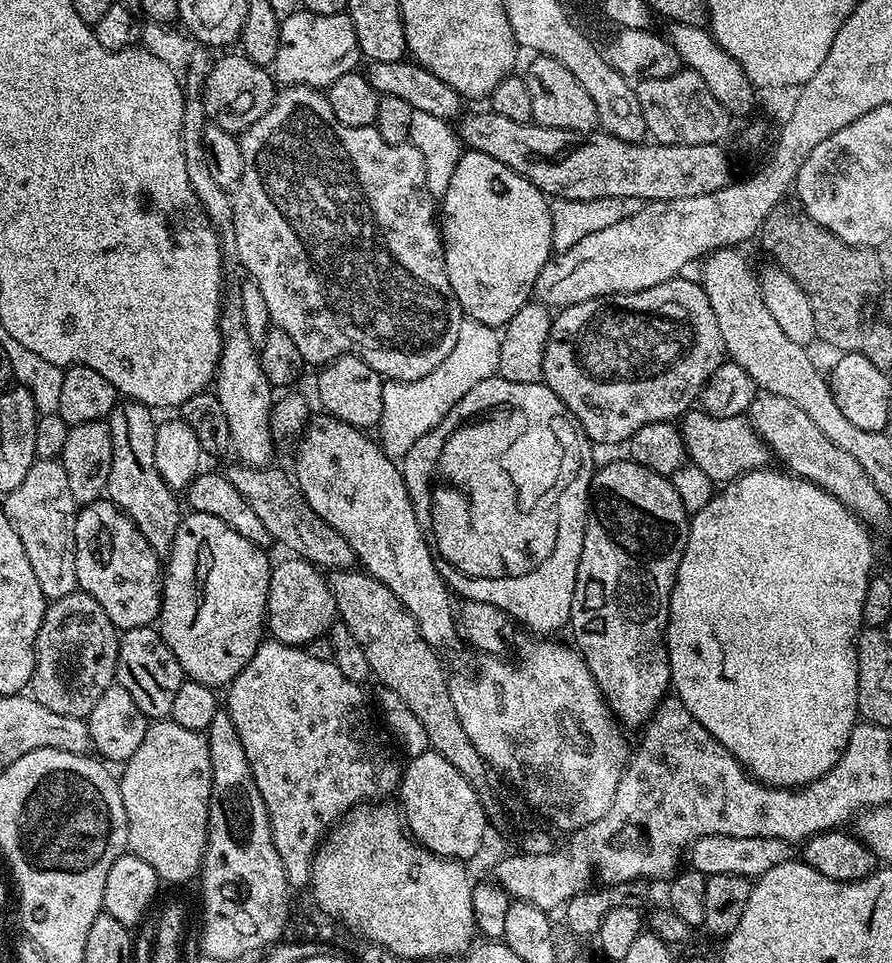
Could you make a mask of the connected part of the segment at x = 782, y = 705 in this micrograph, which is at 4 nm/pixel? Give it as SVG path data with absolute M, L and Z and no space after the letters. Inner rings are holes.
M763 471L749 472L743 477L742 483L729 483L725 492L717 491L712 501L691 517L686 550L682 554L676 585L670 598L666 639L672 671L671 687L678 693L686 710L690 710L699 724L706 726L713 738L760 783L795 790L826 775L838 763L858 723L856 642L864 623L859 614L862 610L860 592L844 592L844 584L836 584L836 560L820 560L820 552L836 552L836 544L852 544L852 536L864 536L869 529L863 520L856 519L856 515L845 504L834 499L824 488L788 474L778 477L772 488L764 488L764 475ZM740 484L744 484L745 490L749 492L748 500L756 508L744 508L744 488Z

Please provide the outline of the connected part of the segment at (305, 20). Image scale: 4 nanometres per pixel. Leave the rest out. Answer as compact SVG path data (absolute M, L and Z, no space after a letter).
M298 10L280 22L280 41L275 71L285 76L288 84L305 84L307 88L327 90L342 74L357 71L362 57L354 22L347 11L338 14L314 14Z

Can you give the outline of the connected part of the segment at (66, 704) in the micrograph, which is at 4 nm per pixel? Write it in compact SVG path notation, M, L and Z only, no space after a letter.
M77 590L66 594L66 598L51 601L45 607L42 626L38 630L36 665L32 675L30 694L38 702L42 702L46 710L86 718L90 710L94 710L98 698L102 698L102 694L106 694L106 690L116 680L120 638L121 633L114 626L114 622L106 618L106 610L102 610L102 606L98 606L98 602L90 598L90 594Z

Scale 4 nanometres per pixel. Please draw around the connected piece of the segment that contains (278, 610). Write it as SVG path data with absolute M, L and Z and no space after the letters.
M299 558L287 559L272 569L266 628L271 639L283 644L308 646L323 632L325 635L337 619L335 598L332 597L327 575L319 567Z

